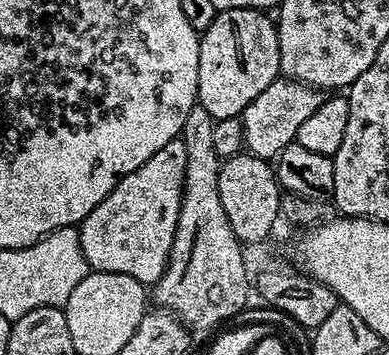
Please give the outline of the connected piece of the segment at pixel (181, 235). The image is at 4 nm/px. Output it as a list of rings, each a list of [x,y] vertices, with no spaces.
[[[195,106],[192,110],[188,110],[188,118],[184,118],[184,126],[182,127],[181,139],[184,142],[184,150],[186,151],[186,170],[184,172],[184,186],[182,187],[182,201],[180,202],[180,218],[176,222],[176,238],[172,242],[172,250],[170,251],[170,257],[168,258],[168,266],[164,270],[164,274],[158,279],[157,284],[152,288],[152,300],[159,308],[165,308],[166,311],[177,316],[187,329],[193,330],[195,333],[206,332],[209,328],[214,328],[217,324],[219,326],[225,325],[225,320],[230,320],[239,315],[243,309],[247,307],[250,292],[252,296],[252,280],[246,277],[246,260],[242,257],[244,252],[243,245],[239,244],[236,234],[232,234],[232,222],[228,222],[228,214],[224,214],[224,206],[220,202],[220,170],[222,169],[222,160],[216,154],[216,138],[212,134],[215,121],[212,118],[212,114],[208,114],[208,110],[204,110],[201,106]]]

